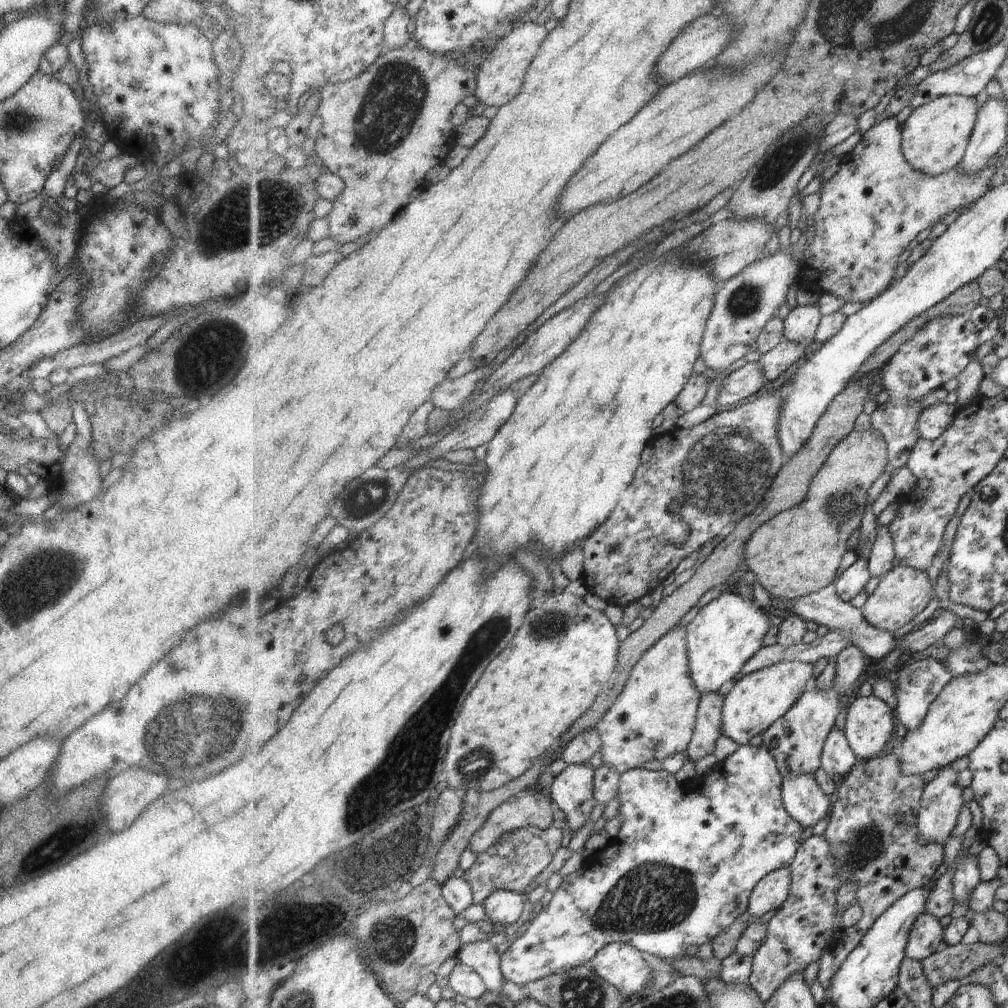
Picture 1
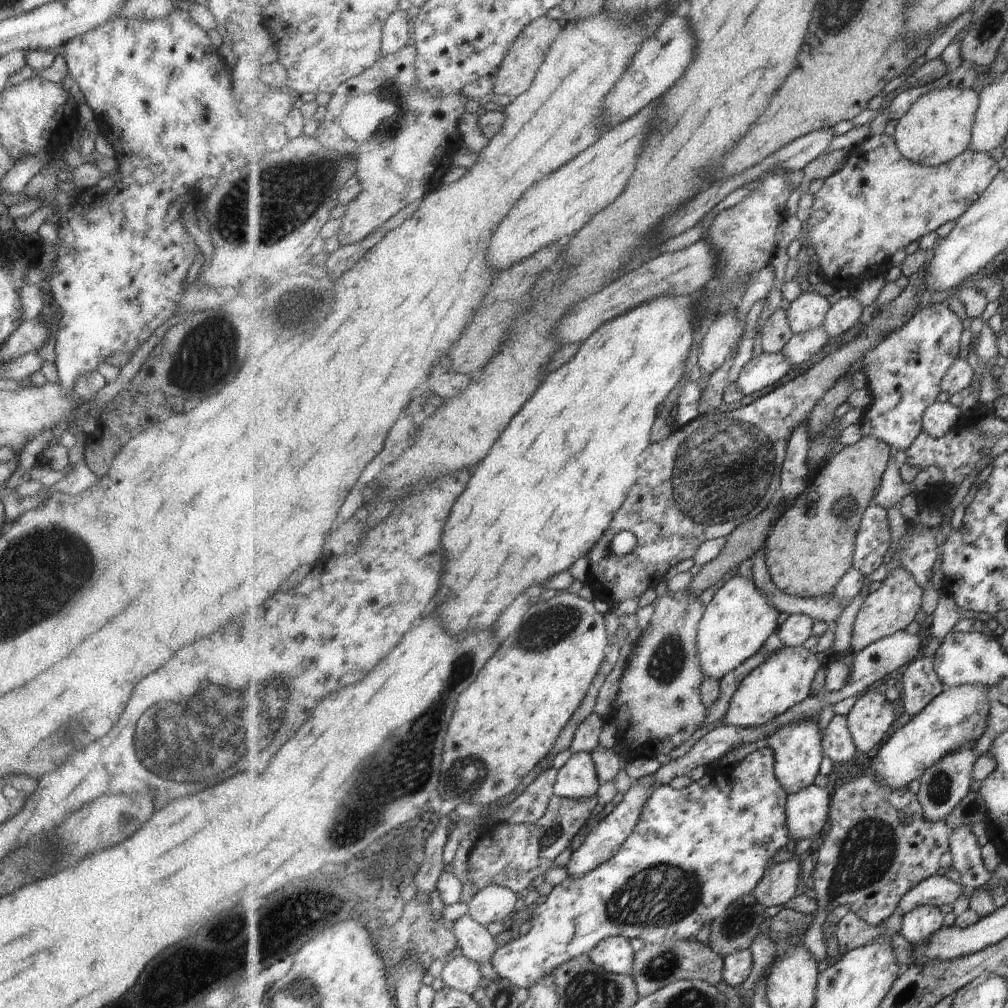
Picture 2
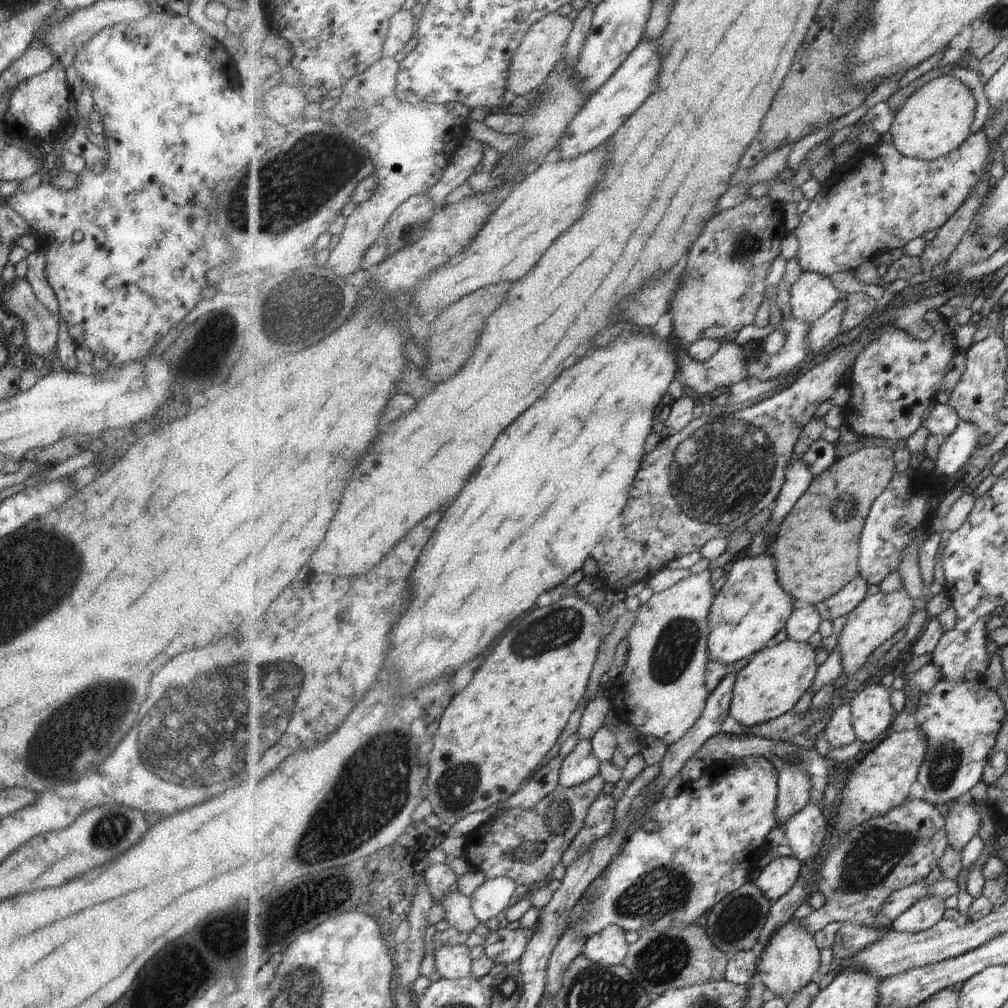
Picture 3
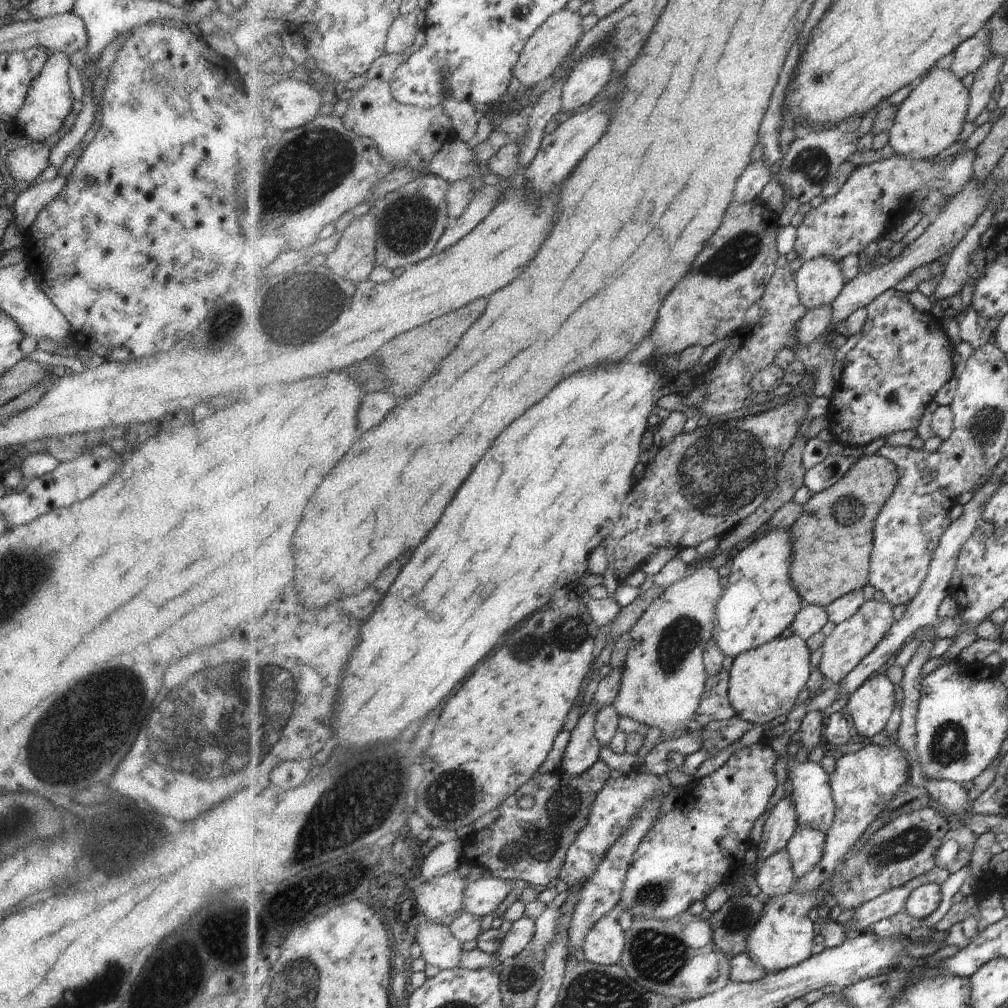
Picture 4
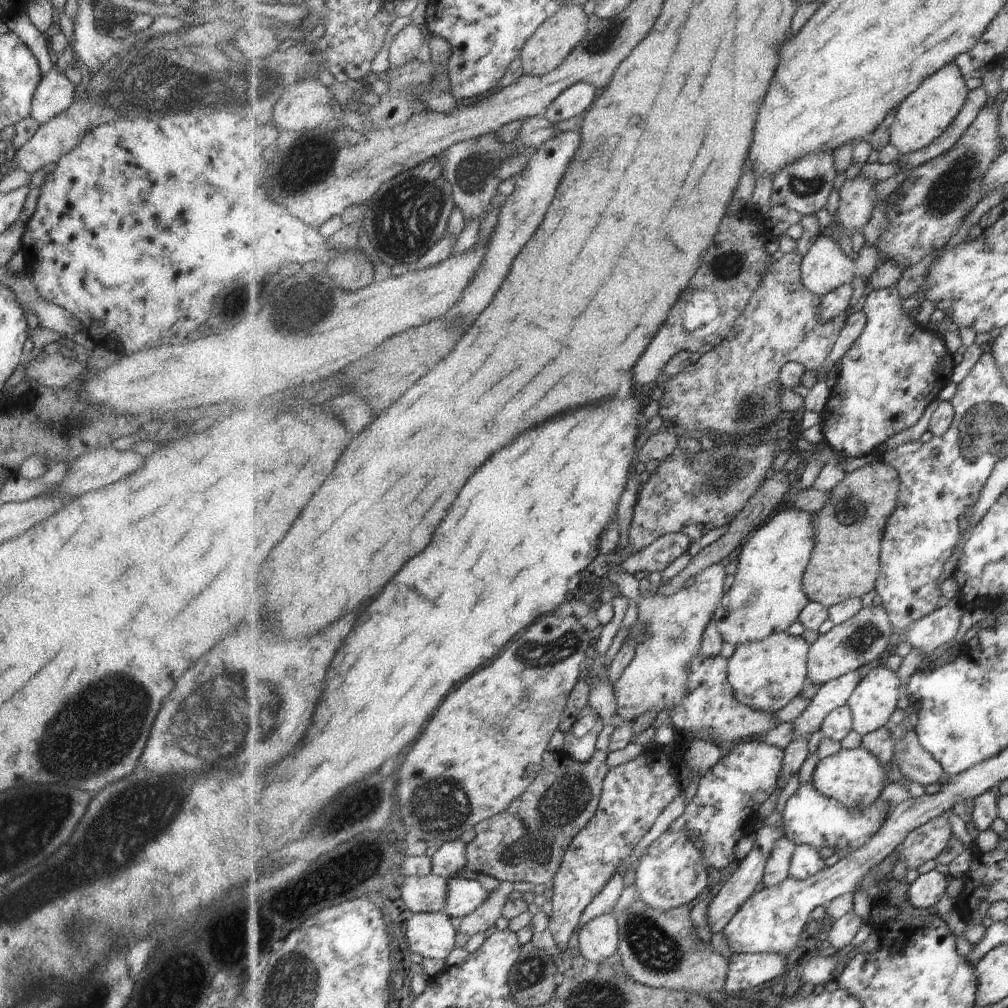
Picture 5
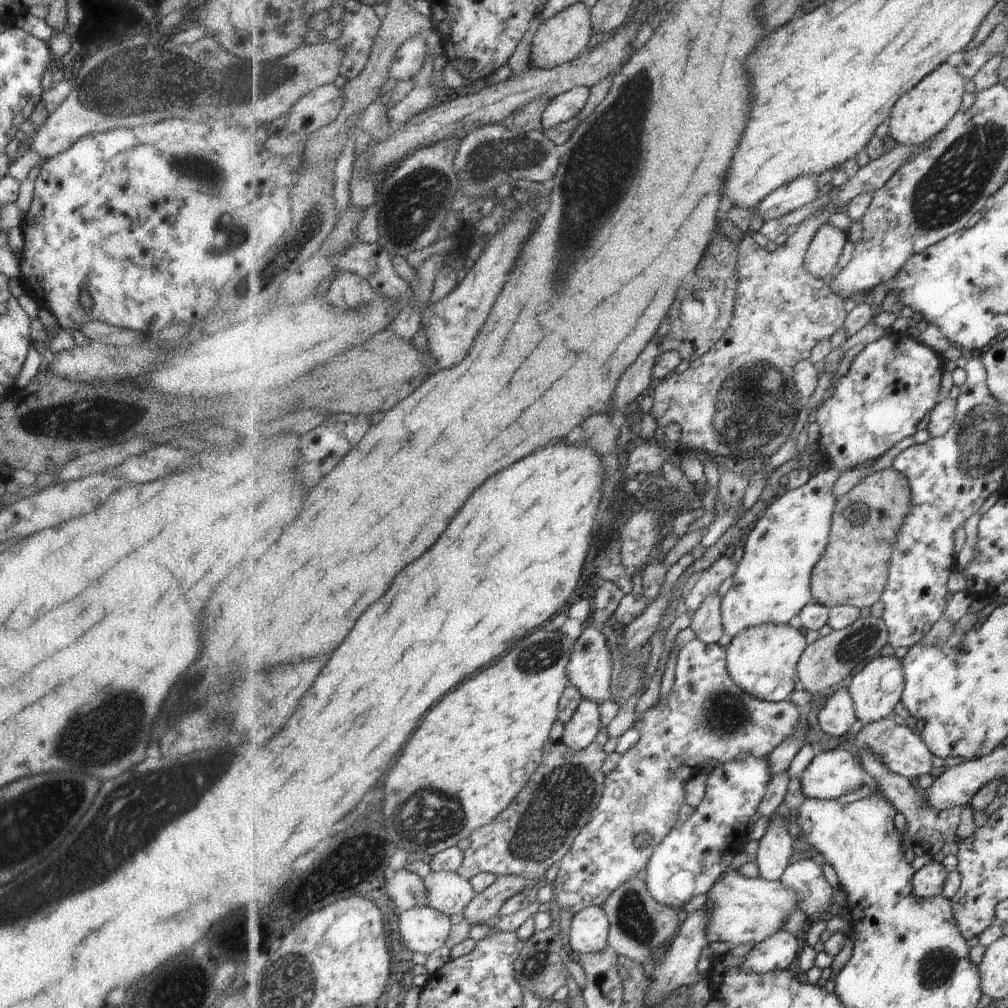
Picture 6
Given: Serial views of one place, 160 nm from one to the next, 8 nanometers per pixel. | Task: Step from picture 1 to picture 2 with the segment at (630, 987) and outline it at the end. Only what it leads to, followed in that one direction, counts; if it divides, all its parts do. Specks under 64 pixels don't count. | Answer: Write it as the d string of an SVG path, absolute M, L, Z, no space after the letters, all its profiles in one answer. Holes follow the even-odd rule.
M611 936L603 940L589 956L599 967L613 974L621 974L635 978L635 950L629 939Z

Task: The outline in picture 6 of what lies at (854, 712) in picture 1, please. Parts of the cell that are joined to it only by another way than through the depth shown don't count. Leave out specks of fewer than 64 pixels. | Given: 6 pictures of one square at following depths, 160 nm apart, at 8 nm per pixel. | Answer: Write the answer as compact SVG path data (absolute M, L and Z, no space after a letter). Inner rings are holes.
M878 655L856 673L847 687L856 704L856 713L864 725L886 719L901 702L905 690L905 675L900 659Z

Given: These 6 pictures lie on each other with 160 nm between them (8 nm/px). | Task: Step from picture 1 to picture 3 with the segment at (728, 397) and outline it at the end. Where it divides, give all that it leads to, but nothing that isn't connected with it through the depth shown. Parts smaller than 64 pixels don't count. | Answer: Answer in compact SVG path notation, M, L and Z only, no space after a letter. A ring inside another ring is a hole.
M792 316L790 319L781 320L787 333L786 345L776 355L761 352L757 359L748 364L748 376L758 378L759 381L775 380L785 373L793 371L795 366L800 366L807 358L810 349L810 332L812 322L805 322Z

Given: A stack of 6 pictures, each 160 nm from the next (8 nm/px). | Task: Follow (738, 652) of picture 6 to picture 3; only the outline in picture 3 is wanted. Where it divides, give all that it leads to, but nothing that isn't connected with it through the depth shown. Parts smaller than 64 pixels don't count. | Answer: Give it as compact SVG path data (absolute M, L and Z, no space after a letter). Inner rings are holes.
M789 638L760 650L746 661L745 667L738 672L730 716L749 729L793 710L803 694L812 688L820 667L815 662L814 648L805 641Z

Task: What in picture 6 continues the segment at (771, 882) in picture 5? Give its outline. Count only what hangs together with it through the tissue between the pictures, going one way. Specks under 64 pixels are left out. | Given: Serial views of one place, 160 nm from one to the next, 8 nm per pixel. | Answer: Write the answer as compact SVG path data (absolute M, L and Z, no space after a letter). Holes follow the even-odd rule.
M773 814L766 831L759 840L755 860L759 876L768 881L779 881L790 865L789 860L795 851L794 840L787 832L787 819Z

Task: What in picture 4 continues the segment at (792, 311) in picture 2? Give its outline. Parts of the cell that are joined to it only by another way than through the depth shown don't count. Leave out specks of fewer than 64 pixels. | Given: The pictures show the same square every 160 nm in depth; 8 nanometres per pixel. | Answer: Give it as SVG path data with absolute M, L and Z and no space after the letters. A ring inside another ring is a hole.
M829 257L805 261L795 272L795 276L798 293L807 310L833 305L847 284L841 263Z

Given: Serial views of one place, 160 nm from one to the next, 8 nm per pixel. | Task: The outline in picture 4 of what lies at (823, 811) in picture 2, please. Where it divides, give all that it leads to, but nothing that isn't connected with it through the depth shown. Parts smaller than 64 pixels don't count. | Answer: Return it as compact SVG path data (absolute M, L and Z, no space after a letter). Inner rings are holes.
M798 827L786 846L797 880L809 874L822 862L826 851L826 834L809 827Z

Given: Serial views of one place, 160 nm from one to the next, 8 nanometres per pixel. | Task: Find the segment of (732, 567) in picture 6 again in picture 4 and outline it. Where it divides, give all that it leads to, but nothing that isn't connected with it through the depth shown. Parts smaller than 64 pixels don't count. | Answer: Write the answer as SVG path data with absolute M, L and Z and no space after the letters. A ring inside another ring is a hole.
M697 568L653 600L630 631L632 639L614 705L620 716L661 730L663 740L679 738L694 728L693 718L708 681L704 652L714 636L718 602L725 591L719 580L717 569Z

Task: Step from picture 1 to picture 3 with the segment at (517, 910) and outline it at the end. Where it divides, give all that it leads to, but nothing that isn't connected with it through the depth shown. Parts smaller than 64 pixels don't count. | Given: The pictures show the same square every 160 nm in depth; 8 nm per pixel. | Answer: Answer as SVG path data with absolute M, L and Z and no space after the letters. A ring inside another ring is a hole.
M497 877L479 885L469 896L475 913L480 922L489 922L503 910L507 910L511 904L511 898L515 896L515 881L507 877Z

